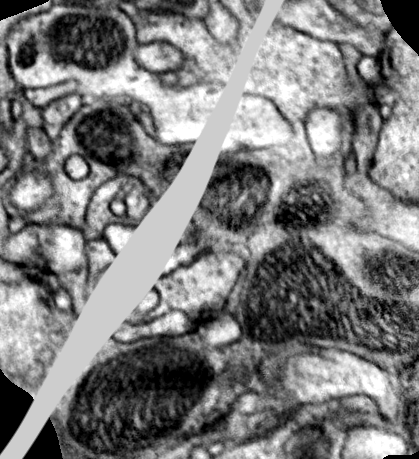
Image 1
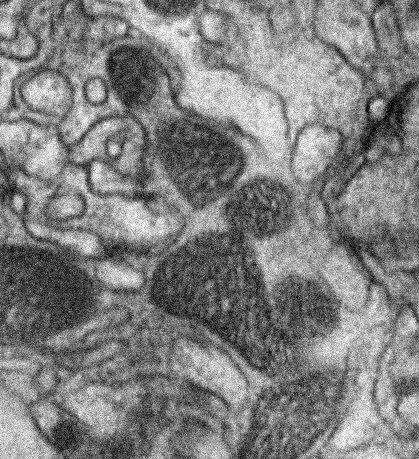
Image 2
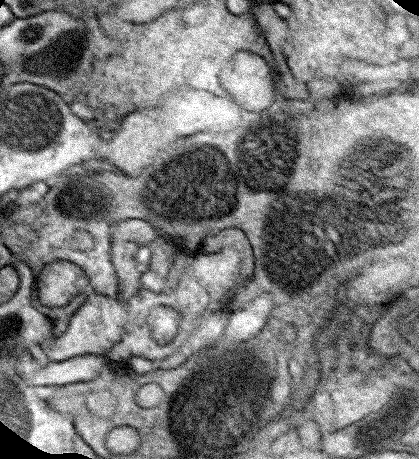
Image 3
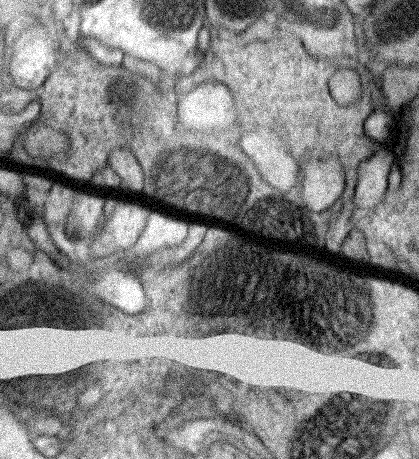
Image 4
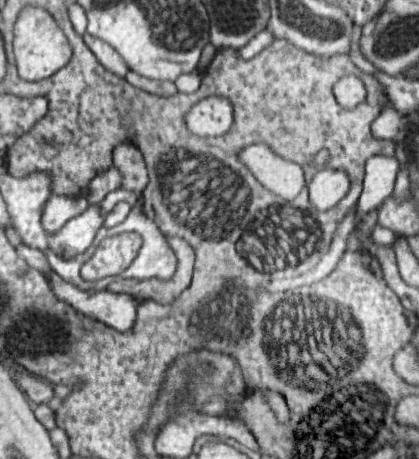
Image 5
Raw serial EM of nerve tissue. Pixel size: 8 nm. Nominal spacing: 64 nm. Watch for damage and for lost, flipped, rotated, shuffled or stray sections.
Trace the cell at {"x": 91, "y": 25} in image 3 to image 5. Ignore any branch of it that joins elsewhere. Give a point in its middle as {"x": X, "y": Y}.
{"x": 259, "y": 42}

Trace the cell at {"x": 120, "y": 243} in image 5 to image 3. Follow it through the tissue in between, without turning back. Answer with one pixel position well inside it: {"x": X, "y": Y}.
{"x": 193, "y": 298}

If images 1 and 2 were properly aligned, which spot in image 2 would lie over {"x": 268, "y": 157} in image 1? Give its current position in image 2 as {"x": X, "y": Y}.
{"x": 251, "y": 147}

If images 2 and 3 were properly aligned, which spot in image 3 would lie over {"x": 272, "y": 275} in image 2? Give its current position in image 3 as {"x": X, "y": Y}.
{"x": 330, "y": 180}

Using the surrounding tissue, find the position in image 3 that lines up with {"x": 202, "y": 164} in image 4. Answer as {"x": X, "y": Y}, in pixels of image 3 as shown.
{"x": 171, "y": 172}

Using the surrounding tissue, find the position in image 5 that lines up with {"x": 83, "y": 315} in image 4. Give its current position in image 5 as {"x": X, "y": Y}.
{"x": 75, "y": 333}

